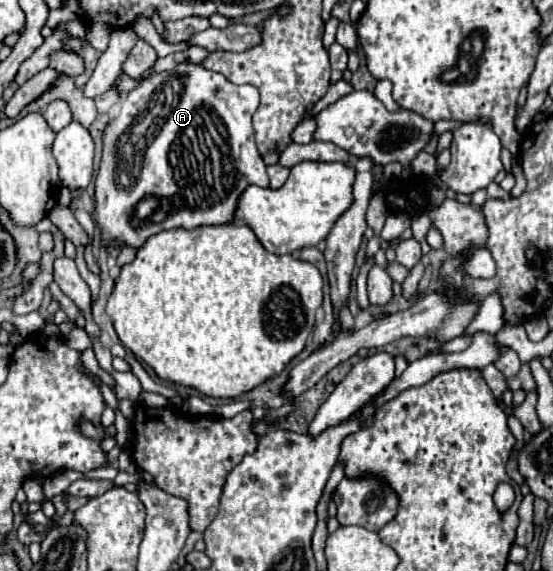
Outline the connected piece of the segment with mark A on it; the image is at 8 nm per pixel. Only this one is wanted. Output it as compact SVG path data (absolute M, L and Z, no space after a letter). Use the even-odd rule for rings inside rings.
M190 60L180 62L174 70L168 72L152 72L148 78L142 78L124 98L122 110L116 118L112 118L106 128L104 128L104 148L102 148L102 162L100 170L96 176L96 192L94 192L94 210L92 220L100 232L100 240L106 250L112 248L140 248L148 236L158 234L162 230L172 230L172 228L184 228L184 230L194 230L204 224L224 224L224 222L234 222L234 206L238 200L238 194L248 184L258 184L258 186L268 186L268 176L266 176L266 164L258 152L256 140L254 140L254 130L252 130L252 116L260 106L260 94L258 88L252 84L232 84L224 74L214 72L204 68L202 64L194 64ZM144 200L152 200L154 208L150 214L142 216L138 214L138 206Z

